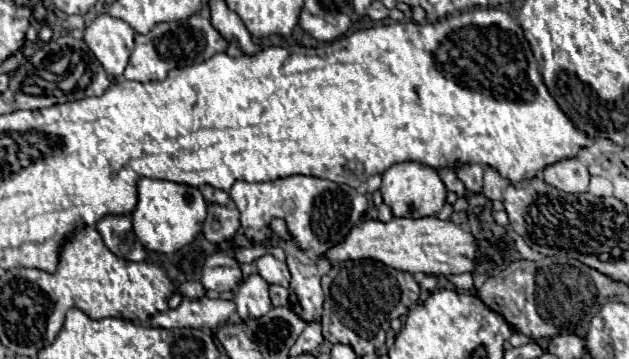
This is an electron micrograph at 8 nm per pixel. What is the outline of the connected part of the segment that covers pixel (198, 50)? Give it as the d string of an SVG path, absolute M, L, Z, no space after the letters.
M191 16L181 22L161 22L155 24L151 32L135 36L135 48L125 68L125 78L137 82L163 80L167 72L173 68L199 64L203 60L209 60L215 52L225 52L225 50L227 50L227 40L203 16Z

